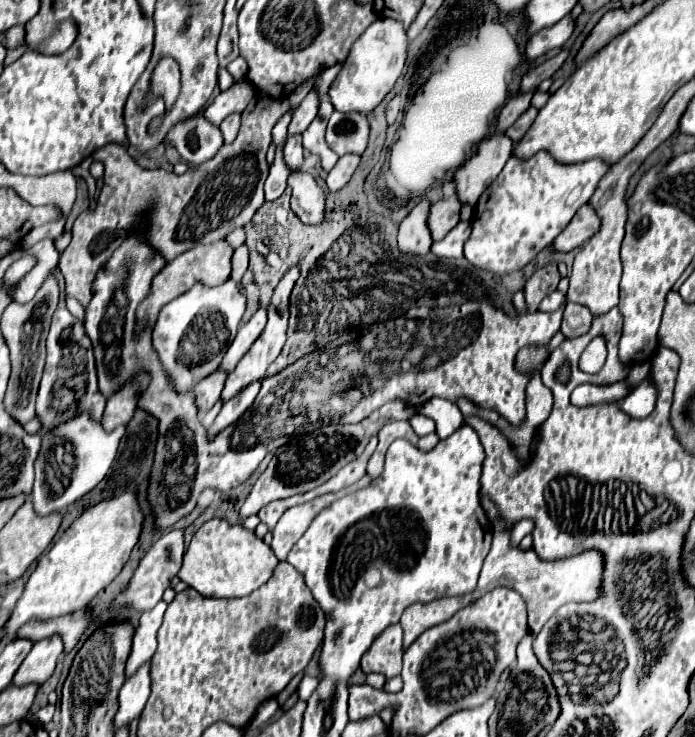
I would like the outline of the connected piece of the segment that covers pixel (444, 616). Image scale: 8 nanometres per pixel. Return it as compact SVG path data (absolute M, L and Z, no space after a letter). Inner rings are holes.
M472 595L444 597L444 599L436 599L432 603L410 605L400 619L400 625L404 629L404 647L408 647L426 629L448 621L456 611L460 611L468 603L472 603Z

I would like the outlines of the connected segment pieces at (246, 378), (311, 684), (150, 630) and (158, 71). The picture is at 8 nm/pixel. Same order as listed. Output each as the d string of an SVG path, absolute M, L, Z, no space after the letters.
M290 267L286 271L286 275L280 279L280 283L276 285L274 293L272 293L272 299L270 299L270 305L268 305L268 323L262 331L262 335L254 341L254 345L248 349L248 353L238 361L236 369L228 375L226 379L226 385L224 385L224 391L222 391L222 399L228 401L232 399L234 395L238 395L248 383L252 381L260 381L264 375L266 375L266 369L268 365L280 355L284 343L286 343L286 329L288 329L288 317L290 317L290 311L288 311L288 303L290 303L290 293L292 293L292 287L296 285L296 279L300 277L300 267Z
M305 674L304 679L302 679L302 683L298 685L298 697L300 697L302 701L307 701L317 688L318 684L318 678Z
M160 601L152 611L148 611L146 615L140 617L140 623L134 631L134 641L132 641L132 653L128 657L126 663L126 675L134 675L136 669L146 663L148 659L152 659L152 655L156 653L156 635L160 629L160 623L164 619L164 611L166 611L166 601Z
M162 57L150 77L148 95L164 95L164 103L172 105L180 93L180 71L172 57Z

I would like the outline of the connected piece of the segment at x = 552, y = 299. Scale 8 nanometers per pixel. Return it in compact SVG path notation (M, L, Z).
M554 291L554 293L546 295L546 297L540 301L538 311L542 311L542 313L552 313L552 311L556 311L556 309L562 305L562 301L564 301L564 299L566 299L566 295L564 295L564 293Z

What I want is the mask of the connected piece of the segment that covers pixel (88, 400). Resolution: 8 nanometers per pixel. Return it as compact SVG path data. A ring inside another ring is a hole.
M58 309L54 313L46 347L48 347L48 357L46 357L44 375L42 375L40 389L38 389L38 399L36 399L36 415L42 421L42 429L50 429L78 415L78 409L90 411L94 419L102 419L106 399L98 391L92 343L84 331L84 325L68 309ZM66 329L70 329L68 337L62 335Z

